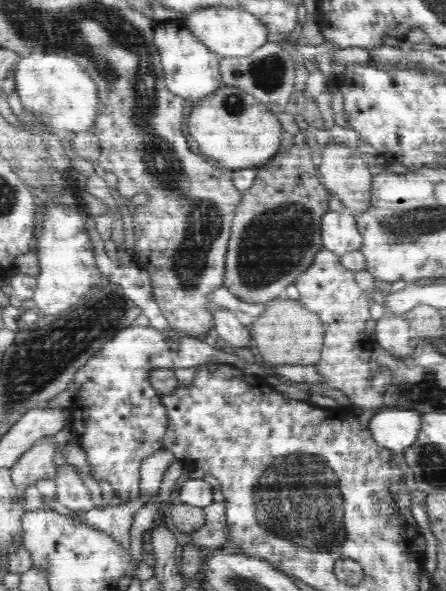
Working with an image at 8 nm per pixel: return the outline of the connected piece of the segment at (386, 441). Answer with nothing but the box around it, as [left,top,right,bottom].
[367,408,421,453]

